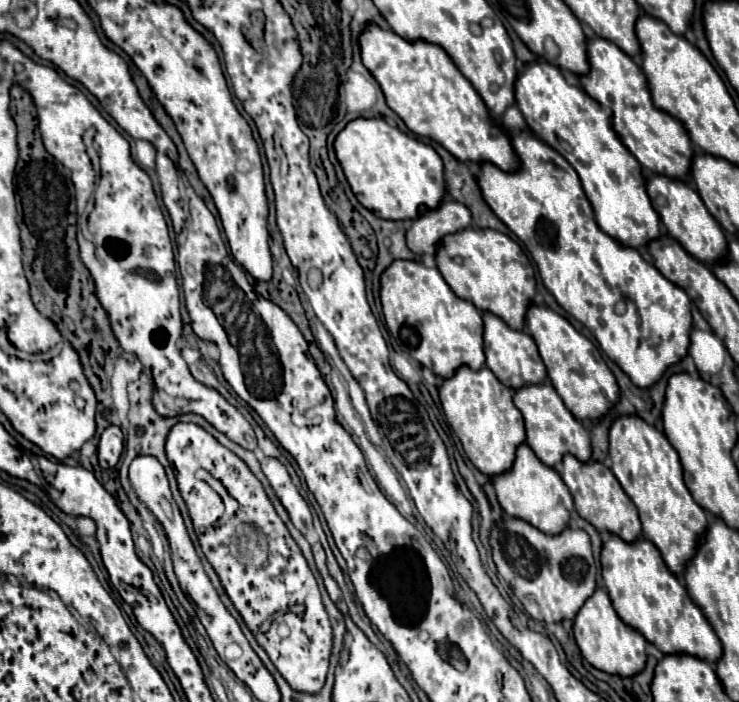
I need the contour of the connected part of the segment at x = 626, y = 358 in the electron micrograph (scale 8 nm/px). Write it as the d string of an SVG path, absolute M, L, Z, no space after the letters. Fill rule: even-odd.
M524 129L510 137L520 159L520 169L516 173L506 173L492 163L482 163L482 177L478 179L478 185L486 203L526 245L532 259L538 263L544 287L554 295L558 305L590 329L600 343L600 349L620 365L636 387L652 387L660 381L668 367L688 355L692 331L690 297L684 289L668 281L656 267L652 267L636 249L620 247L598 227L578 173L558 151Z

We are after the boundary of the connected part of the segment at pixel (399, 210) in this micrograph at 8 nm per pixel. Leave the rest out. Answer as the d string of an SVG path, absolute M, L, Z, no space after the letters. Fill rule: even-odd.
M354 119L336 137L334 149L356 199L380 219L414 219L418 207L434 207L444 199L444 165L438 153L382 119Z

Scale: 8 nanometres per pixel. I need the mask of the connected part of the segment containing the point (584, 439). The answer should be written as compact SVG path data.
M552 383L542 385L528 385L516 391L514 405L520 409L524 423L526 423L526 443L536 453L536 457L546 467L556 467L564 455L574 455L576 459L582 459L582 463L588 463L592 457L592 445L590 445L590 433L584 429L580 421L572 417L572 413L564 407L560 395L552 387Z

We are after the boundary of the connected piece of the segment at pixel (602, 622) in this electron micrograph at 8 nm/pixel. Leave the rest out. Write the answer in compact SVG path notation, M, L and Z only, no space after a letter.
M596 589L596 593L578 611L574 619L574 637L582 657L592 667L604 673L618 677L634 677L646 667L646 639L638 631L620 621L608 593L602 589Z

